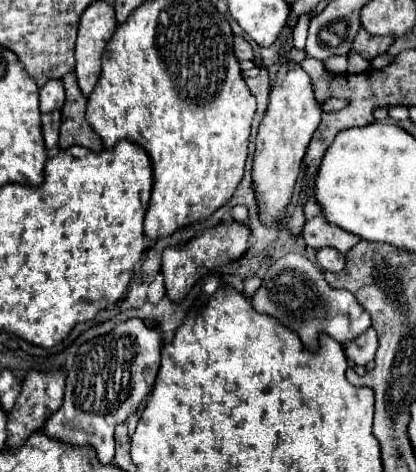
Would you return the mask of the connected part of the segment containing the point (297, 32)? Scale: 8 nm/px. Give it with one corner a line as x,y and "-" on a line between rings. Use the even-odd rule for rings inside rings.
309,16
305,18
299,18
297,22
297,28
293,30
293,46
297,50
303,50
305,48
305,38
307,38
307,26
309,26

